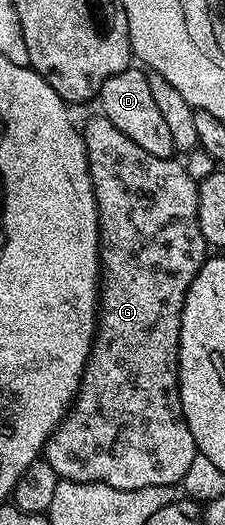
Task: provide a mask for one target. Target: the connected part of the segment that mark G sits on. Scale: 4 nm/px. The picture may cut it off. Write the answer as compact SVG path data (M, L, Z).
M94 114L83 124L85 149L91 182L95 190L97 217L101 231L101 287L99 289L99 311L97 313L97 334L93 337L93 348L89 352L89 361L85 364L85 373L81 376L81 389L77 398L61 420L60 426L49 435L43 449L43 458L55 470L58 478L75 483L105 483L115 490L140 490L145 486L177 486L188 477L191 462L198 453L195 438L191 438L191 426L187 426L187 418L183 418L183 402L179 398L179 374L177 373L177 355L179 354L179 334L181 333L181 315L187 298L187 290L199 274L201 265L207 259L207 245L199 230L197 217L197 185L198 181L187 174L184 163L177 158L155 158L155 154L147 154L140 146L135 146L123 130L115 130L106 116Z

